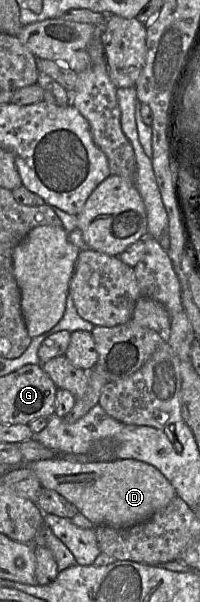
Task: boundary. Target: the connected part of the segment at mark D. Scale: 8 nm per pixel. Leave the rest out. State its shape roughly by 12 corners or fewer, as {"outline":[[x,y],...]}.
{"outline":[[135,459],[24,466],[95,526],[135,526],[177,496]]}

